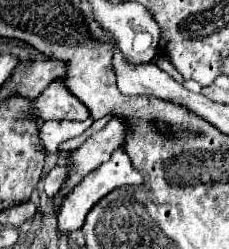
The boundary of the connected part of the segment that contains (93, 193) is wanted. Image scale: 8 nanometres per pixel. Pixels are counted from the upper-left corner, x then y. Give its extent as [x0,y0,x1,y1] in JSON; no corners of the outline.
[57,149,143,233]

